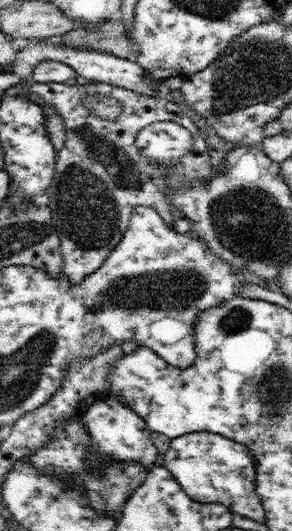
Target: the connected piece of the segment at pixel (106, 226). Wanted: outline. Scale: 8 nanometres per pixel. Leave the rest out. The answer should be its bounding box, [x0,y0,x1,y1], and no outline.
[26,61,212,285]

